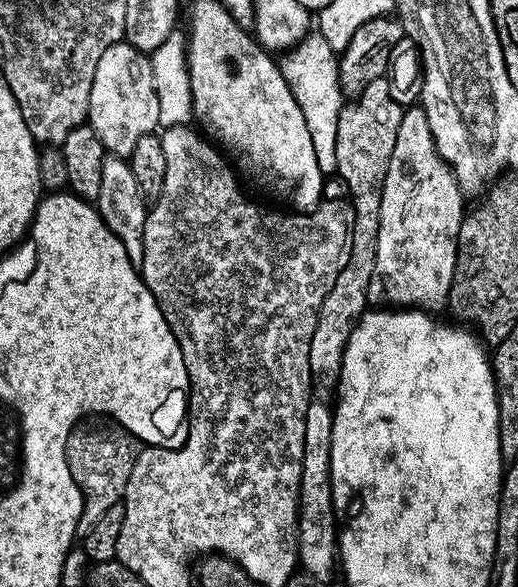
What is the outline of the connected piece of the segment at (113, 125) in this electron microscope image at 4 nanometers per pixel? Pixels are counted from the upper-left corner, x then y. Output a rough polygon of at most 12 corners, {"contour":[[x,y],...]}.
{"contour":[[124,40],[93,72],[87,122],[130,159],[159,126],[151,59]]}

